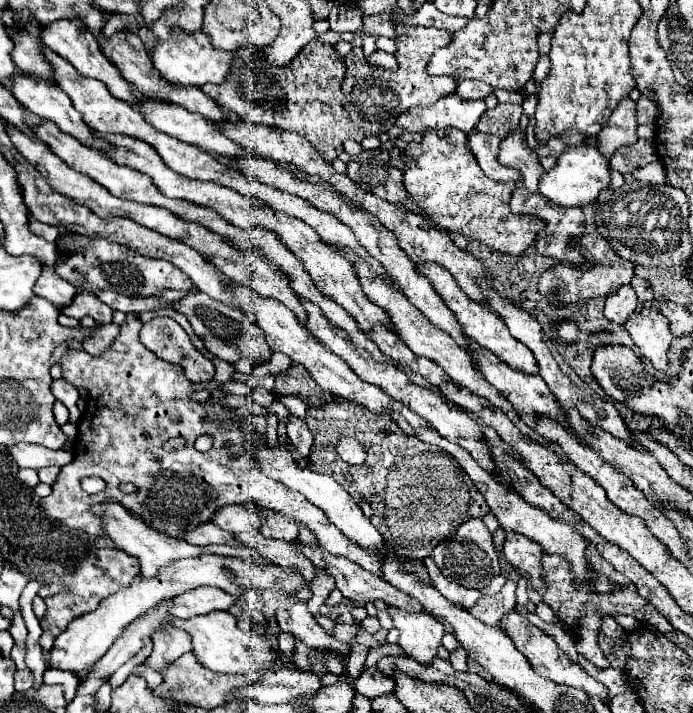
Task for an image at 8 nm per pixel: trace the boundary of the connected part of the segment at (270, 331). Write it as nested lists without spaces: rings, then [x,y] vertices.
[[[231,284],[231,288],[233,288],[233,292],[235,292],[237,302],[239,302],[239,304],[255,318],[255,322],[263,328],[271,350],[273,350],[273,352],[287,354],[293,362],[303,364],[303,366],[307,368],[307,372],[313,376],[313,380],[315,380],[323,390],[331,392],[333,396],[341,396],[341,398],[345,398],[345,400],[351,400],[351,402],[359,404],[359,406],[363,406],[365,410],[375,412],[375,414],[389,414],[389,416],[399,414],[399,416],[403,416],[403,418],[407,420],[407,424],[411,424],[411,428],[425,428],[425,426],[429,428],[429,426],[431,426],[431,424],[427,424],[419,414],[411,412],[407,406],[403,406],[403,404],[399,404],[397,400],[393,400],[391,396],[387,396],[381,388],[363,382],[363,380],[347,366],[345,360],[339,360],[339,356],[335,356],[331,350],[323,348],[323,344],[319,344],[319,340],[315,340],[315,338],[299,324],[299,320],[295,318],[295,314],[293,314],[287,306],[279,304],[279,302],[273,300],[273,298],[261,298],[255,290],[251,290],[251,288],[247,288],[247,286],[241,286],[241,284]]]

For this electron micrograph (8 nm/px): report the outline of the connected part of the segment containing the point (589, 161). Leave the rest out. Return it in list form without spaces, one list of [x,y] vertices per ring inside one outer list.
[[[589,144],[567,146],[563,154],[557,158],[555,168],[549,170],[539,182],[539,192],[557,206],[573,208],[573,206],[593,204],[599,198],[599,192],[609,186],[609,182],[611,182],[609,160],[595,146]]]

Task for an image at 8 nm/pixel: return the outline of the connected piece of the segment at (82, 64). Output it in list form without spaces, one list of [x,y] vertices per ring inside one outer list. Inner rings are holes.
[[[75,18],[75,20],[57,20],[57,22],[51,22],[51,24],[45,26],[45,30],[43,30],[43,44],[45,44],[47,48],[51,48],[53,52],[59,52],[59,56],[63,56],[79,74],[83,74],[83,76],[87,76],[87,78],[97,78],[97,80],[101,80],[101,82],[107,86],[107,90],[109,90],[115,98],[125,100],[125,102],[129,102],[131,106],[137,106],[137,104],[143,102],[143,100],[135,94],[133,86],[119,74],[119,68],[115,68],[115,66],[111,64],[111,60],[107,60],[107,56],[103,56],[103,52],[101,52],[101,48],[99,48],[99,42],[95,40],[95,36],[93,36],[91,32],[87,32],[87,28],[83,26],[81,20]]]

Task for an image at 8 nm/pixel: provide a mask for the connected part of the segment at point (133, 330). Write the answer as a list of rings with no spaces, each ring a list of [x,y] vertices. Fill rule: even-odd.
[[[163,308],[163,310],[155,310],[155,312],[141,312],[141,314],[127,314],[127,320],[121,326],[119,336],[115,338],[111,350],[105,356],[89,356],[87,352],[79,352],[79,350],[71,350],[61,358],[63,364],[63,378],[67,382],[71,382],[77,388],[85,388],[89,392],[87,398],[87,408],[79,420],[79,436],[73,442],[73,462],[65,464],[57,476],[57,480],[53,482],[53,492],[51,496],[41,498],[41,508],[47,512],[47,516],[57,518],[61,522],[65,522],[69,528],[75,530],[83,530],[87,534],[93,536],[103,536],[103,520],[101,516],[95,516],[95,512],[91,512],[91,506],[95,504],[105,504],[105,502],[117,502],[123,508],[127,508],[135,518],[141,518],[145,524],[149,524],[153,530],[163,532],[169,538],[175,540],[183,540],[183,532],[189,532],[191,528],[199,528],[201,524],[207,524],[215,518],[215,512],[227,504],[257,504],[261,508],[269,508],[275,512],[285,514],[291,520],[303,522],[305,526],[309,526],[309,530],[317,536],[321,548],[325,548],[327,552],[335,554],[335,556],[345,556],[347,560],[359,564],[361,568],[369,570],[371,574],[381,574],[381,556],[379,552],[367,552],[359,546],[355,546],[351,540],[347,540],[325,516],[325,512],[317,506],[313,506],[301,492],[295,492],[291,488],[285,488],[283,484],[279,484],[277,480],[271,480],[267,474],[263,474],[263,470],[259,468],[259,464],[255,464],[255,460],[251,460],[251,444],[247,442],[247,434],[253,430],[253,426],[233,426],[229,430],[223,430],[215,424],[207,424],[203,422],[204,417],[211,420],[247,420],[251,416],[241,416],[233,410],[229,410],[225,404],[217,402],[217,404],[208,404],[195,402],[191,398],[193,392],[197,390],[209,390],[211,398],[221,400],[223,396],[227,396],[227,392],[221,390],[223,384],[231,382],[235,378],[235,368],[219,358],[213,356],[213,364],[215,364],[215,378],[207,384],[191,384],[185,378],[185,372],[179,364],[173,362],[165,362],[161,358],[157,358],[151,350],[147,350],[141,342],[139,342],[139,330],[145,322],[149,322],[155,316],[169,316],[175,322],[179,322],[181,326],[185,326],[185,332],[191,338],[193,346],[205,356],[211,358],[211,354],[207,352],[207,348],[203,346],[201,338],[193,332],[191,324],[187,322],[187,318],[181,312],[175,312],[173,308]],[[209,434],[213,438],[213,448],[209,452],[197,452],[193,448],[193,442],[203,436]],[[171,436],[183,436],[185,438],[185,448],[175,450],[175,452],[167,452],[163,450],[163,444],[171,438]],[[85,476],[99,476],[105,480],[105,490],[99,494],[87,494],[81,488],[81,478]],[[121,484],[133,484],[137,486],[135,494],[125,494],[121,492]]]

